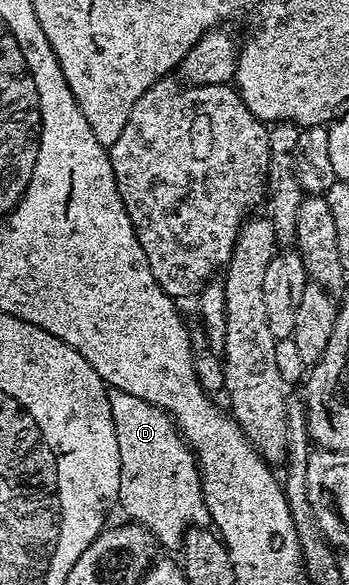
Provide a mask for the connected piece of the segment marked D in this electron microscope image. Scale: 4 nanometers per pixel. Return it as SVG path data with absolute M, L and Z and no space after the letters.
M108 389L110 415L114 419L114 431L118 435L118 455L120 456L120 495L118 505L124 508L125 518L151 531L161 546L176 551L184 548L184 532L193 527L209 524L208 508L204 502L204 492L195 476L188 477L188 442L180 436L176 422L169 414L148 401L138 399L121 389Z

